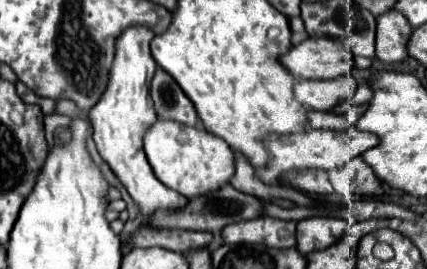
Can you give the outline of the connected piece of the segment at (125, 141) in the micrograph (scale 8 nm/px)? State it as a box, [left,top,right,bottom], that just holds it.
[87,27,187,219]

